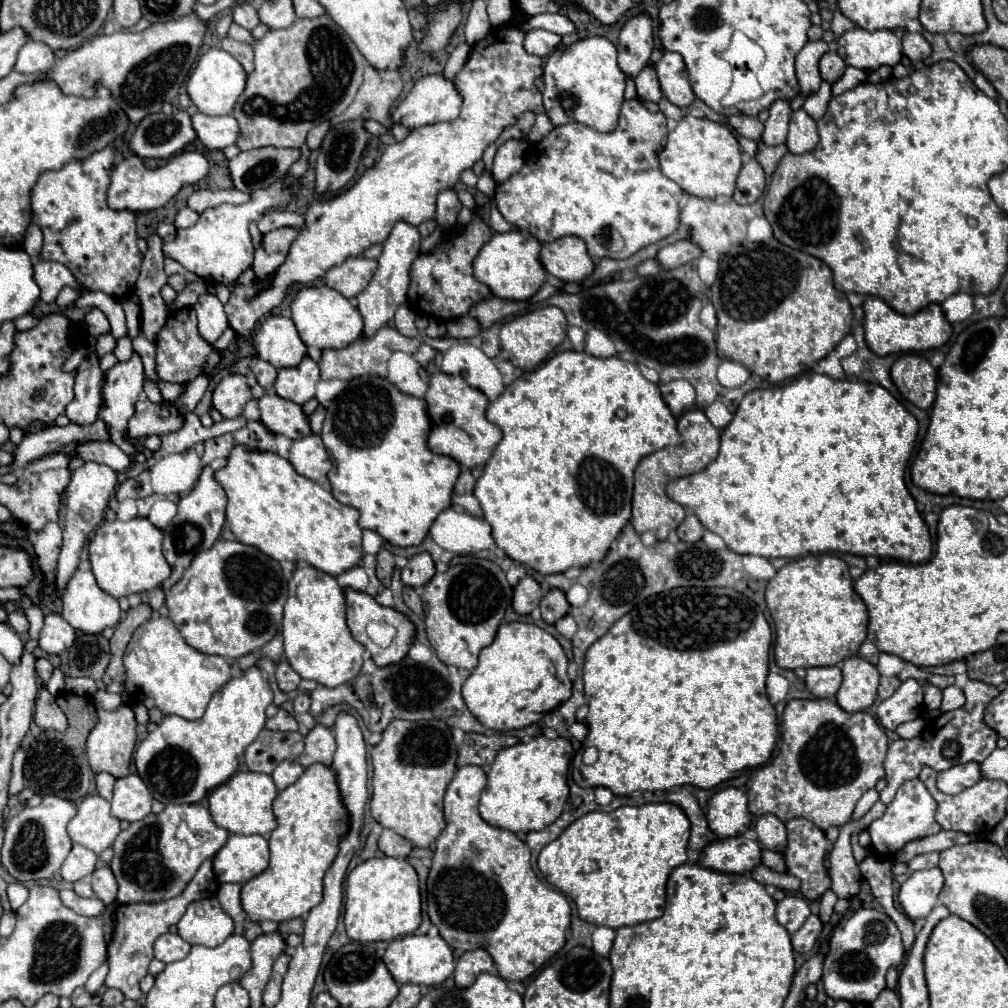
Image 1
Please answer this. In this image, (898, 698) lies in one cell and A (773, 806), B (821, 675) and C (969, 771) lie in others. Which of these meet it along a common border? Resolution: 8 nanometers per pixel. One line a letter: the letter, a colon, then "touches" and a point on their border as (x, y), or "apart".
A: touches (878, 720)
B: apart
C: apart

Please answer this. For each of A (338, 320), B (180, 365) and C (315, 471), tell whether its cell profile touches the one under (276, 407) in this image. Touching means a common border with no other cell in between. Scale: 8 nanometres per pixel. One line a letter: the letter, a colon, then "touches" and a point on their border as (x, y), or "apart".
A: apart
B: apart
C: touches (302, 437)

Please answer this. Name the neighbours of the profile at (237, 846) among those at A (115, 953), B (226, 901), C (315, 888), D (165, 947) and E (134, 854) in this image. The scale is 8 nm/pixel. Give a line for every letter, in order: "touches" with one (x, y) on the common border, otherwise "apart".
A: touches (214, 872)
B: touches (231, 882)
C: touches (266, 866)
D: apart
E: touches (222, 846)

